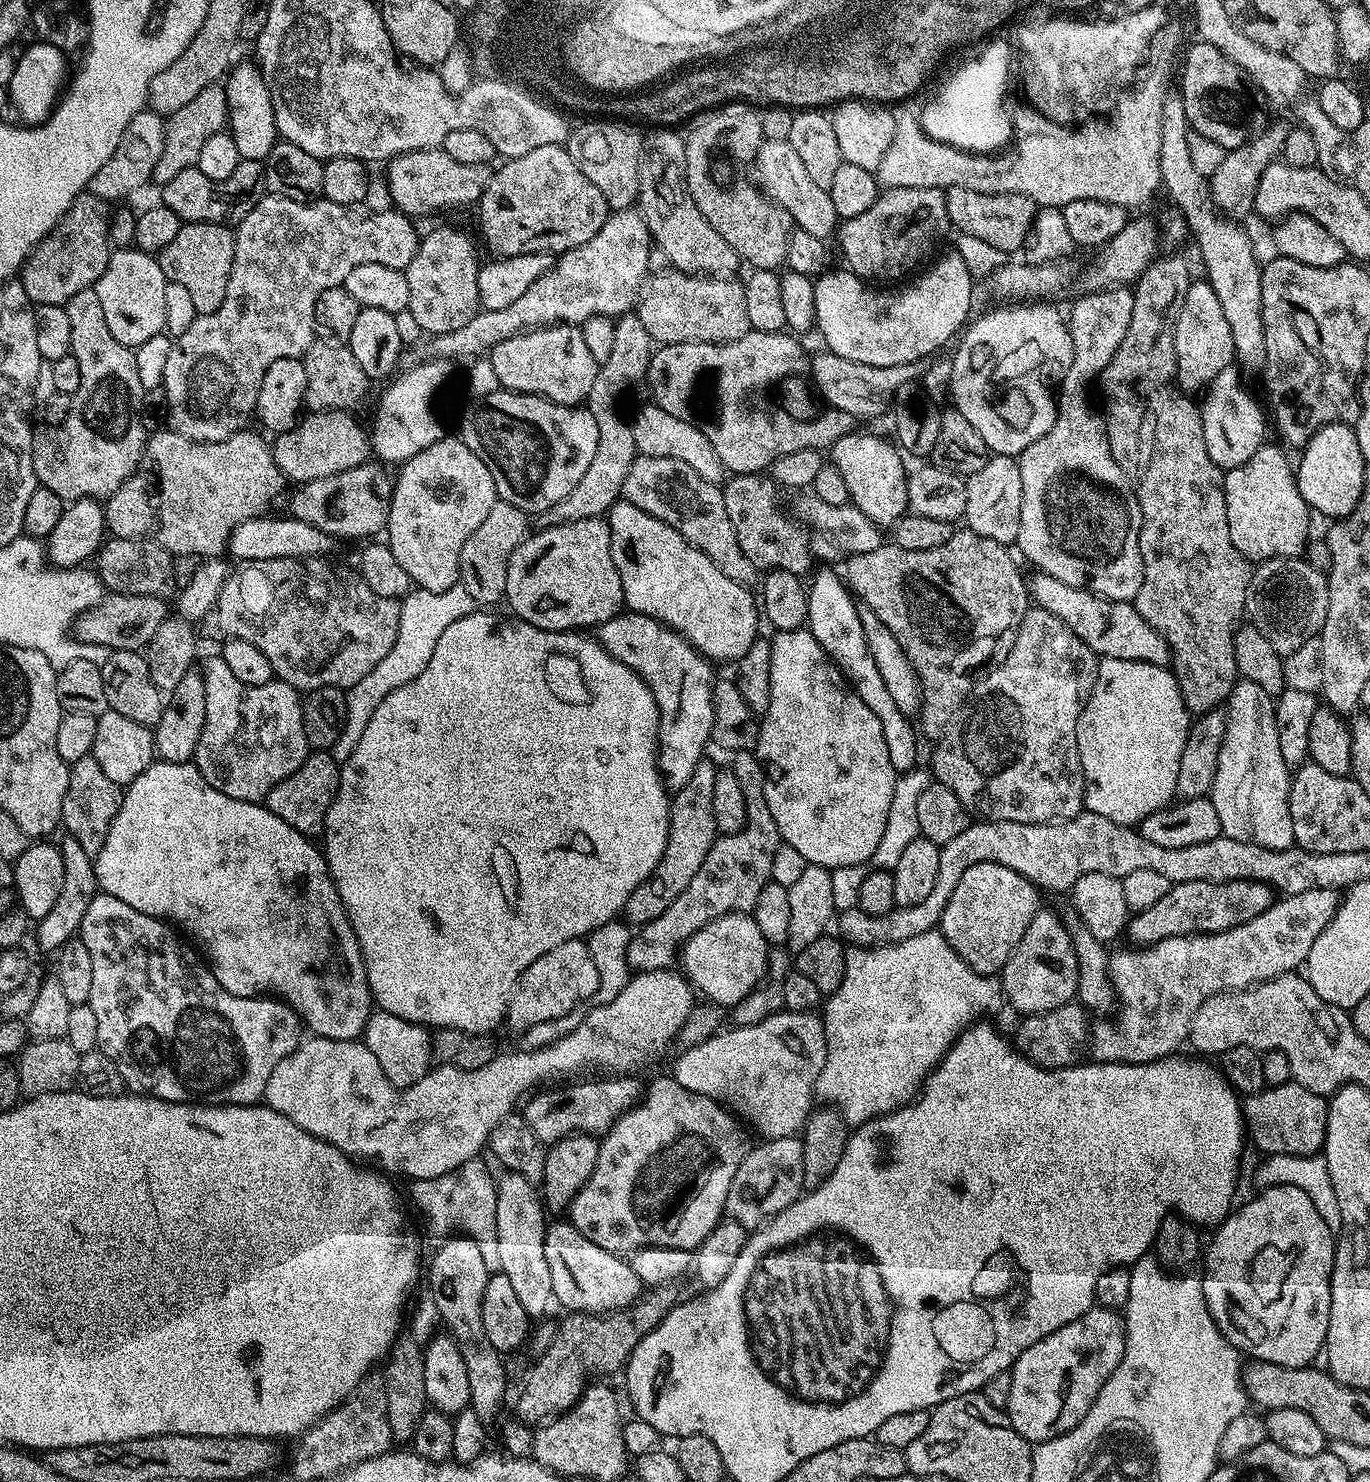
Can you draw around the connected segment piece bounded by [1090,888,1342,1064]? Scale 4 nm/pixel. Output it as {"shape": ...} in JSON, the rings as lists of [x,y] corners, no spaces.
{"shape":[[[1335,888],[1281,895],[1266,914],[1225,932],[1166,938],[1149,948],[1124,946],[1121,952],[1113,951],[1108,970],[1122,1001],[1120,1021],[1111,1024],[1104,1018],[1101,1024],[1091,1025],[1091,1059],[1102,1064],[1149,1064],[1179,1053],[1180,1047],[1185,1047],[1194,1014],[1206,998],[1295,973],[1296,967],[1307,961],[1318,934],[1339,910],[1341,899]]]}

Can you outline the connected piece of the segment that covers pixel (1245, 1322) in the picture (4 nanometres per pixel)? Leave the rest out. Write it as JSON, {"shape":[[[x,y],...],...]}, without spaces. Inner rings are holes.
{"shape":[[[1279,1182],[1273,1185],[1246,1201],[1240,1209],[1237,1207],[1213,1231],[1216,1233],[1209,1244],[1207,1241],[1202,1256],[1202,1290],[1218,1330],[1237,1352],[1278,1366],[1306,1368],[1328,1343],[1337,1237],[1334,1230],[1322,1222],[1322,1214],[1318,1214],[1306,1190]]]}

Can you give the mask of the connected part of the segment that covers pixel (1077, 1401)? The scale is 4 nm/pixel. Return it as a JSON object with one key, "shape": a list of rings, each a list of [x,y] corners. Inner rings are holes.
{"shape":[[[1093,1306],[1085,1316],[1079,1316],[1074,1322],[1054,1330],[1054,1334],[1046,1334],[1046,1338],[1034,1342],[1034,1346],[1022,1350],[1022,1354],[1012,1363],[1010,1396],[1006,1407],[1009,1424],[1033,1445],[1043,1444],[1046,1440],[1074,1430],[1074,1426],[1086,1418],[1086,1410],[1094,1406],[1094,1398],[1098,1398],[1098,1390],[1106,1386],[1106,1378],[1118,1370],[1118,1362],[1122,1362],[1125,1350],[1123,1315],[1111,1308]]]}

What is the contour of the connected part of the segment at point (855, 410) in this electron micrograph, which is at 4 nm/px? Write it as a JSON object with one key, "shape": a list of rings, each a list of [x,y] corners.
{"shape":[[[827,350],[811,357],[810,380],[821,401],[828,408],[837,408],[850,414],[857,421],[868,420],[871,416],[880,416],[893,407],[898,389],[906,384],[919,381],[919,363],[902,366],[866,366],[866,362],[850,362]]]}

